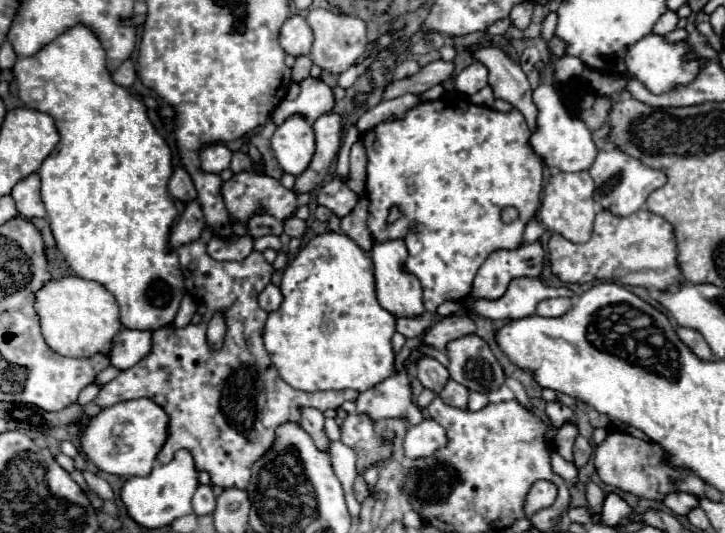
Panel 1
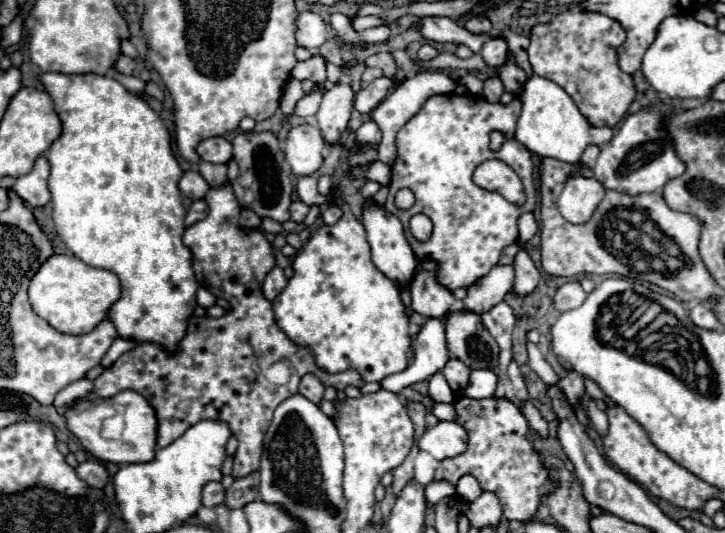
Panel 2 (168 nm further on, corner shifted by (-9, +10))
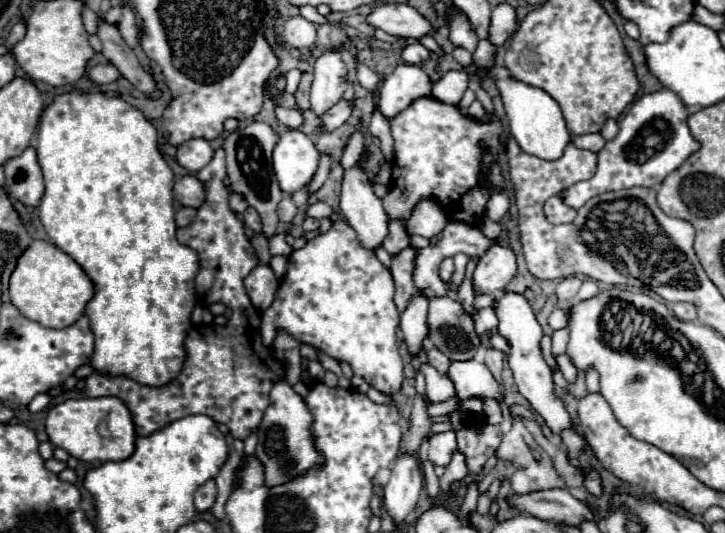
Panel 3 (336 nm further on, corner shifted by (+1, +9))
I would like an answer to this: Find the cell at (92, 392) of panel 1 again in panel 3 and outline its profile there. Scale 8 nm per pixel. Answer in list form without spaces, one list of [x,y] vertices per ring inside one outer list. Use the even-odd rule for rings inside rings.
[[[41,393],[38,394],[34,399],[29,403],[28,409],[32,413],[36,413],[39,411],[43,411],[47,409],[50,401],[51,401],[51,396],[48,393]]]

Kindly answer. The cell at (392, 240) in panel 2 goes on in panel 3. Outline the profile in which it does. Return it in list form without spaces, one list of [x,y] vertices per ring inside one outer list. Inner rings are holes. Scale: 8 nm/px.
[[[354,133],[344,149],[342,155],[342,165],[346,169],[344,173],[344,181],[342,181],[342,197],[340,197],[340,213],[342,217],[348,221],[348,225],[352,225],[352,229],[358,235],[358,241],[364,249],[368,251],[376,251],[382,241],[388,235],[388,215],[382,207],[382,201],[374,195],[372,191],[372,183],[368,181],[366,173],[362,171],[362,153],[364,153],[364,141],[360,133]]]

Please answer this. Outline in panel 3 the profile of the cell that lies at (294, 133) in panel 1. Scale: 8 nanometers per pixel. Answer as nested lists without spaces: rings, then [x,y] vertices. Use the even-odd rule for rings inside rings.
[[[288,129],[274,149],[274,173],[280,189],[288,195],[304,189],[318,169],[318,159],[314,141],[298,129]]]

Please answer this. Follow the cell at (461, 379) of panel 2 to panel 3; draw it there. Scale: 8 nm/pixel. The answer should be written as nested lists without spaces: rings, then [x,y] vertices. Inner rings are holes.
[[[430,349],[430,351],[426,351],[426,355],[428,355],[428,365],[432,365],[440,375],[448,375],[450,359],[444,357],[444,353],[440,353],[438,349]]]

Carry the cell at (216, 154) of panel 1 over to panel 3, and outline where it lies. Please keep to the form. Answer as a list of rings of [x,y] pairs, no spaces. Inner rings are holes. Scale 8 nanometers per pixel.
[[[192,139],[178,147],[176,157],[178,163],[186,167],[190,173],[198,173],[204,165],[208,165],[208,161],[212,161],[214,149],[206,139]]]

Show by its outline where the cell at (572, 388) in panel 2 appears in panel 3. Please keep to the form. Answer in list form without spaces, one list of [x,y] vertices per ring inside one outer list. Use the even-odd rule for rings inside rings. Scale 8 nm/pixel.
[[[560,329],[552,333],[552,355],[558,357],[560,353],[566,351],[566,343],[568,343],[568,329]]]

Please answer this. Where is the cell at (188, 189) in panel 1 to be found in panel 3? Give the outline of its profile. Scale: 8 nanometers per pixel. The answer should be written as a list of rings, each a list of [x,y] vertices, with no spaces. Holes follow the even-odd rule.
[[[184,175],[174,185],[176,199],[186,207],[200,207],[204,201],[204,185],[194,175]]]

